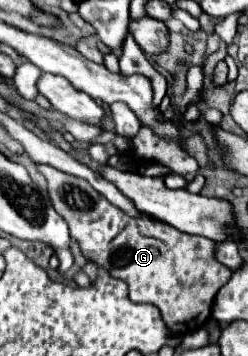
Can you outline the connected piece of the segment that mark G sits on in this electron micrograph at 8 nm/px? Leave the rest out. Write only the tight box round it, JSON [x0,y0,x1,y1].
[37,164,231,336]

